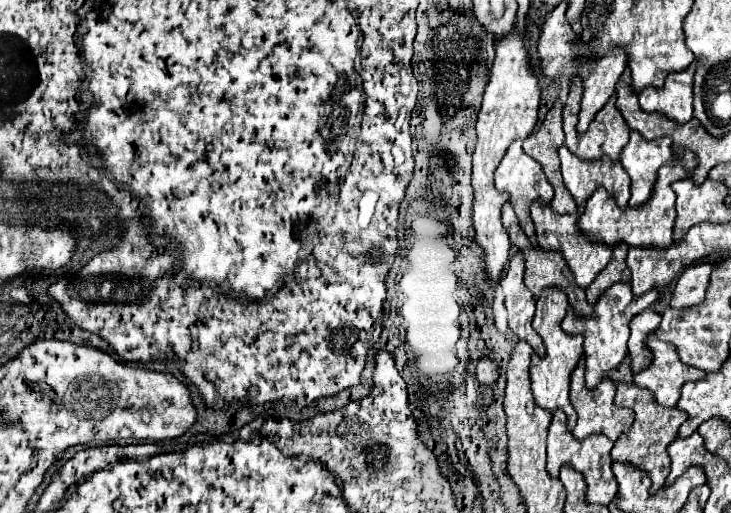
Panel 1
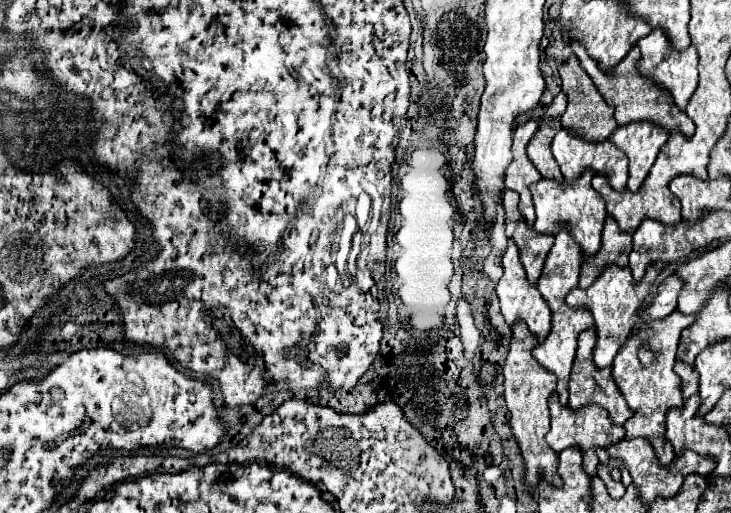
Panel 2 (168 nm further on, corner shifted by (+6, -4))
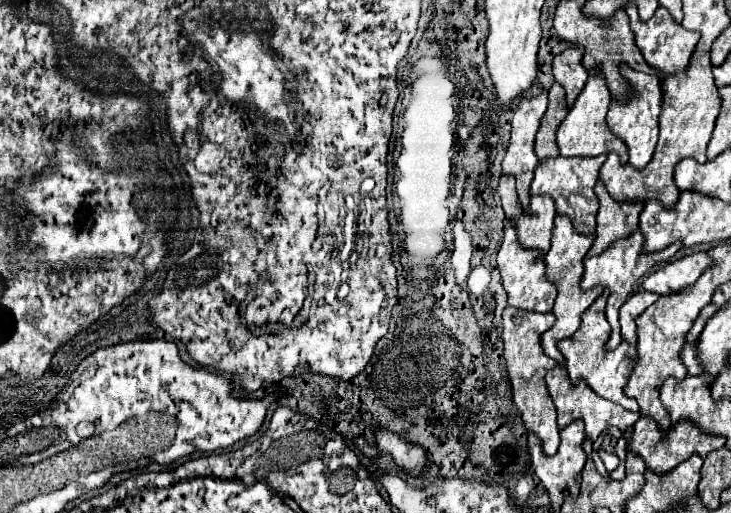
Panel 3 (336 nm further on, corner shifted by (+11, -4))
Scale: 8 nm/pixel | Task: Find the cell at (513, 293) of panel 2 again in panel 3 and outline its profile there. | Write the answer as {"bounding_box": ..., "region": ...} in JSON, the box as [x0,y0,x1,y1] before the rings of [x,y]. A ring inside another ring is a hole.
{"bounding_box":[498,222,556,312],"region":[[[506,222],[504,226],[504,242],[498,250],[498,268],[502,272],[502,284],[508,292],[508,306],[516,306],[522,310],[536,310],[536,312],[550,312],[556,300],[556,284],[548,282],[546,278],[546,264],[544,258],[536,250],[526,250],[520,246],[516,236],[516,226]]]}

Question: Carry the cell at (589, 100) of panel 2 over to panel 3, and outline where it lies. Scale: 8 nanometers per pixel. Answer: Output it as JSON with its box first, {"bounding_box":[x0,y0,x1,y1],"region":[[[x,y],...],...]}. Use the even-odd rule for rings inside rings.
{"bounding_box":[554,46,588,106],"region":[[[572,46],[556,54],[554,58],[554,78],[558,84],[564,86],[568,106],[574,106],[588,78],[586,68],[582,66],[582,56],[584,56],[584,50],[578,46]]]}

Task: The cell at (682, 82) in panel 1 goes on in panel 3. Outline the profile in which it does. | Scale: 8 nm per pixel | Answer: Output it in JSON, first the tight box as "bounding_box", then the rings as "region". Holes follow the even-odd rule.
{"bounding_box":[626,2,700,74],"region":[[[630,2],[626,6],[626,12],[630,16],[630,26],[632,26],[632,32],[636,34],[636,46],[640,48],[640,52],[644,54],[646,62],[656,66],[660,72],[664,74],[678,74],[680,70],[684,70],[690,62],[690,56],[700,40],[700,32],[692,32],[692,30],[686,30],[684,26],[680,26],[670,14],[668,10],[664,10],[664,6],[660,6],[654,16],[650,20],[640,20],[638,16],[638,10],[636,6]]]}

